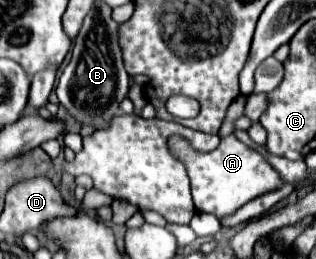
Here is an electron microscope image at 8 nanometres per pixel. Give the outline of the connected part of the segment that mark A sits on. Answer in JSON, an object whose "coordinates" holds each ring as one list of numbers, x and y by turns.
{"coordinates":[[234,135,220,139,220,145,210,153,194,153,192,147,188,145,188,141,184,141,182,137,172,137,168,141,168,145,170,145,172,153,184,161,184,165,188,169,196,209,204,211,204,213,214,213,218,219,232,215,248,201,256,199,258,195,264,195,280,185,278,173,266,163,266,159,260,153,256,153,254,149,240,143]]}

